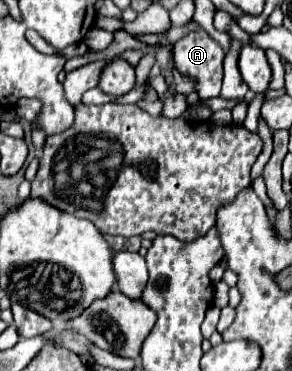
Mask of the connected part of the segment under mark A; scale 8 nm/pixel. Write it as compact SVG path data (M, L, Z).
M202 28L192 30L177 42L176 68L194 80L200 100L220 95L224 52Z

